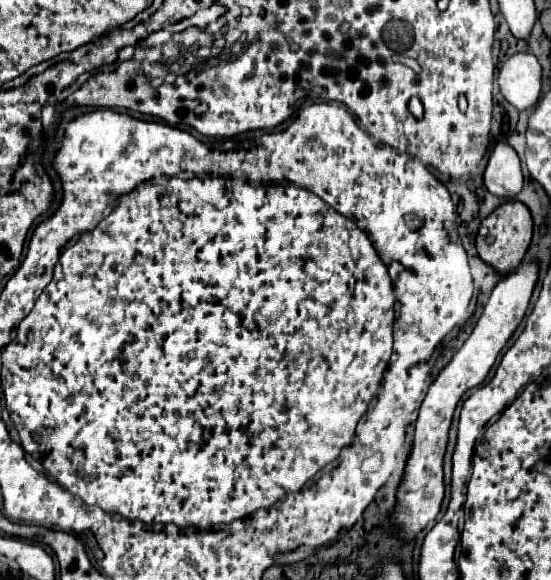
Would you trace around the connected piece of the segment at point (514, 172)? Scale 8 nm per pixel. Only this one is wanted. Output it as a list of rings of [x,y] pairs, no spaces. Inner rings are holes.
[[[499,142],[493,148],[483,174],[483,182],[491,194],[503,200],[513,200],[521,192],[523,188],[521,162],[517,152],[507,142]]]

